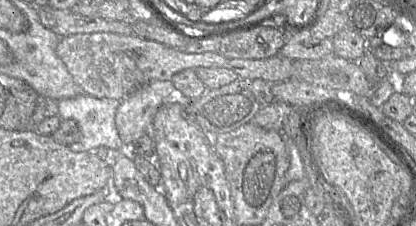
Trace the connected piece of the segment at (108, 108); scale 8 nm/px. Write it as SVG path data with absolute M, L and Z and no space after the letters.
M80 93L58 101L58 116L77 122L81 138L76 146L83 151L95 151L100 147L112 150L124 149L115 124L116 111L120 100L96 98Z

